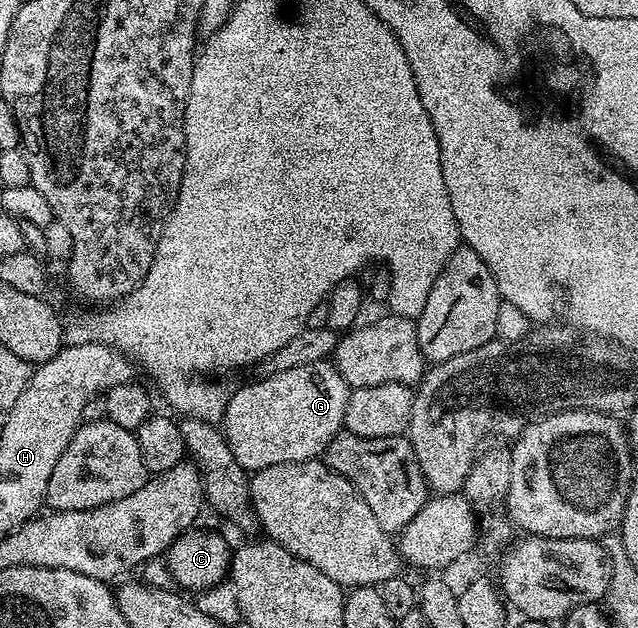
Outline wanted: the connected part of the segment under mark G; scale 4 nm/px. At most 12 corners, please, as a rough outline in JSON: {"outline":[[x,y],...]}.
{"outline":[[329,360],[229,394],[247,471],[321,458],[352,392]]}

